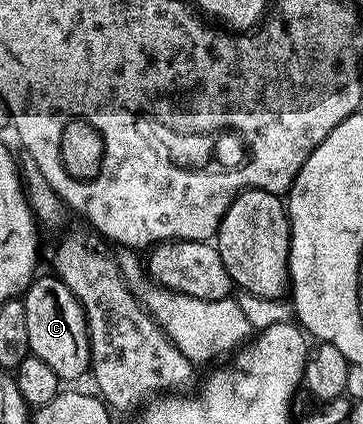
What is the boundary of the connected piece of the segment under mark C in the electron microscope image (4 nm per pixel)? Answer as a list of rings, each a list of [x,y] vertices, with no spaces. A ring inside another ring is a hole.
[[[36,276],[21,297],[25,307],[25,323],[29,323],[29,347],[34,357],[49,363],[60,382],[75,383],[78,377],[86,378],[91,367],[87,316],[65,282],[60,281],[58,276],[50,276]]]

